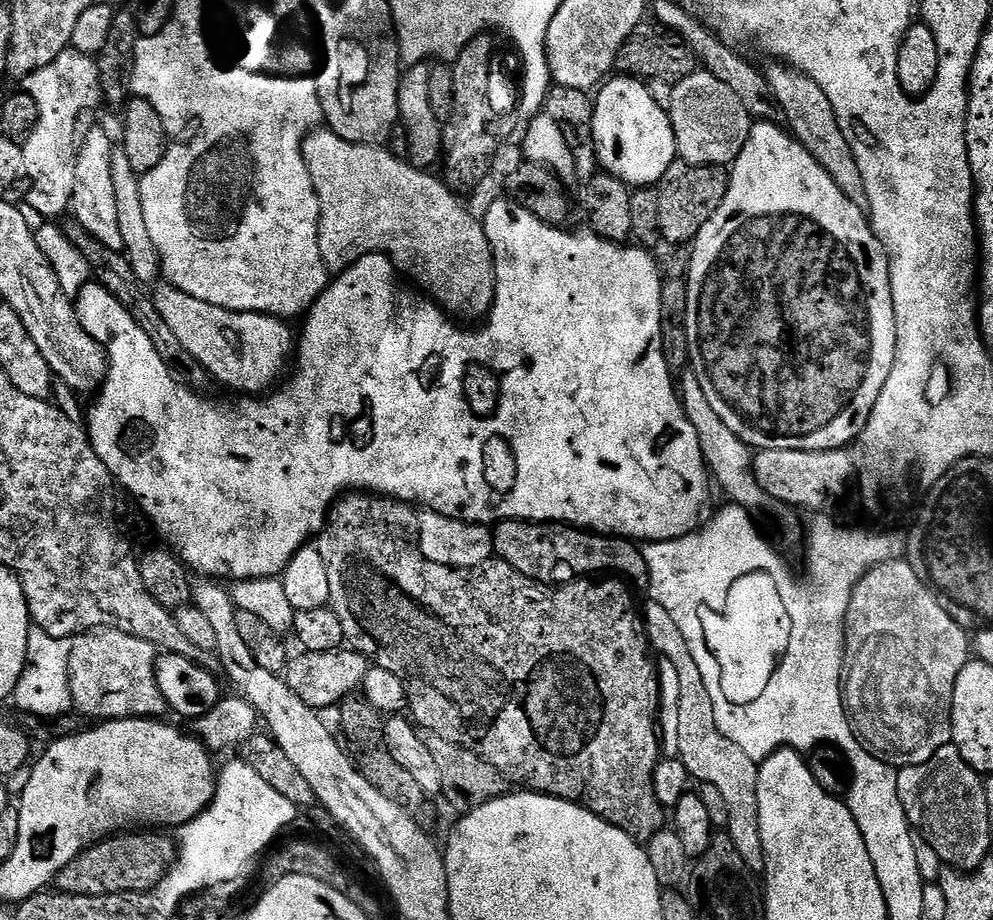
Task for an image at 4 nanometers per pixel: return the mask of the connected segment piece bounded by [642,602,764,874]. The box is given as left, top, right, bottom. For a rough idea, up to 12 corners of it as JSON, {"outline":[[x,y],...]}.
{"outline":[[654,602],[651,651],[678,670],[678,759],[721,792],[726,834],[764,871],[757,761],[718,730],[698,662]]}

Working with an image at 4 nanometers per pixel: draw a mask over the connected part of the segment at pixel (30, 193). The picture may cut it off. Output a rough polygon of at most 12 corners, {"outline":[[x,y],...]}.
{"outline":[[65,50],[23,77],[39,112],[24,202],[72,203],[76,124],[103,101],[95,59]]}

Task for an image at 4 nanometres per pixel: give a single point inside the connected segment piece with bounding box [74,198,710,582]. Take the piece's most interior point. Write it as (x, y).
(561, 409)

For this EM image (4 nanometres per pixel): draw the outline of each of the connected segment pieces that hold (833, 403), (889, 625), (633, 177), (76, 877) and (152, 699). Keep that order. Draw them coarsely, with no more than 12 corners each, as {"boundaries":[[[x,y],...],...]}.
{"boundaries":[[[756,122],[688,359],[753,450],[863,437],[896,361],[865,209]],[[907,559],[854,586],[844,713],[897,770],[952,743],[969,633]],[[635,76],[594,96],[599,167],[636,188],[678,159],[667,107]],[[132,830],[83,848],[55,891],[75,896],[151,893],[178,844]],[[117,628],[68,649],[71,707],[96,722],[170,709],[158,650]]]}

